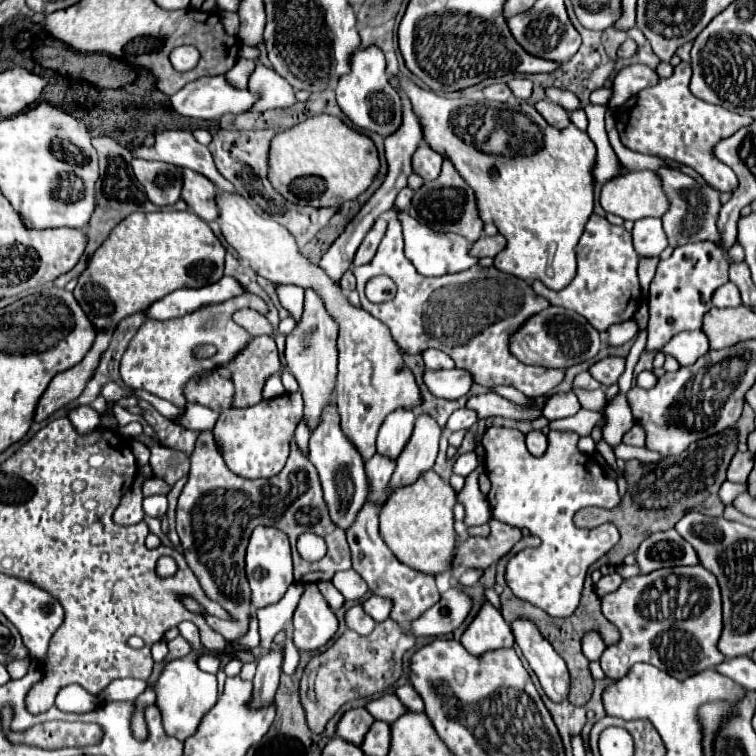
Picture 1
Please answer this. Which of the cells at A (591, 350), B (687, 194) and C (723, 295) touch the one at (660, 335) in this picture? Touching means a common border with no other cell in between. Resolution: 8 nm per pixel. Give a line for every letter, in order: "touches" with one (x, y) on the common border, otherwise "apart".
A: apart
B: touches (698, 240)
C: touches (715, 290)

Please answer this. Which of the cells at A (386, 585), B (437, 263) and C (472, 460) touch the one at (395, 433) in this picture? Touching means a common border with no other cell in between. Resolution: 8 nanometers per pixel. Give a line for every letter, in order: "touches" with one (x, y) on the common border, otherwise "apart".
A: apart
B: apart
C: apart

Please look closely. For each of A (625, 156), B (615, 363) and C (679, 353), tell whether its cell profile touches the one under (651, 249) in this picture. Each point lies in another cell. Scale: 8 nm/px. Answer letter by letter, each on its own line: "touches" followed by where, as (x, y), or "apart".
A: apart
B: apart
C: apart

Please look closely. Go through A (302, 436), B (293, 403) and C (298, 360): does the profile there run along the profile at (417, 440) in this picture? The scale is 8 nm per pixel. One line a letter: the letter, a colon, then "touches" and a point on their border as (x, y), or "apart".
A: apart
B: apart
C: apart

